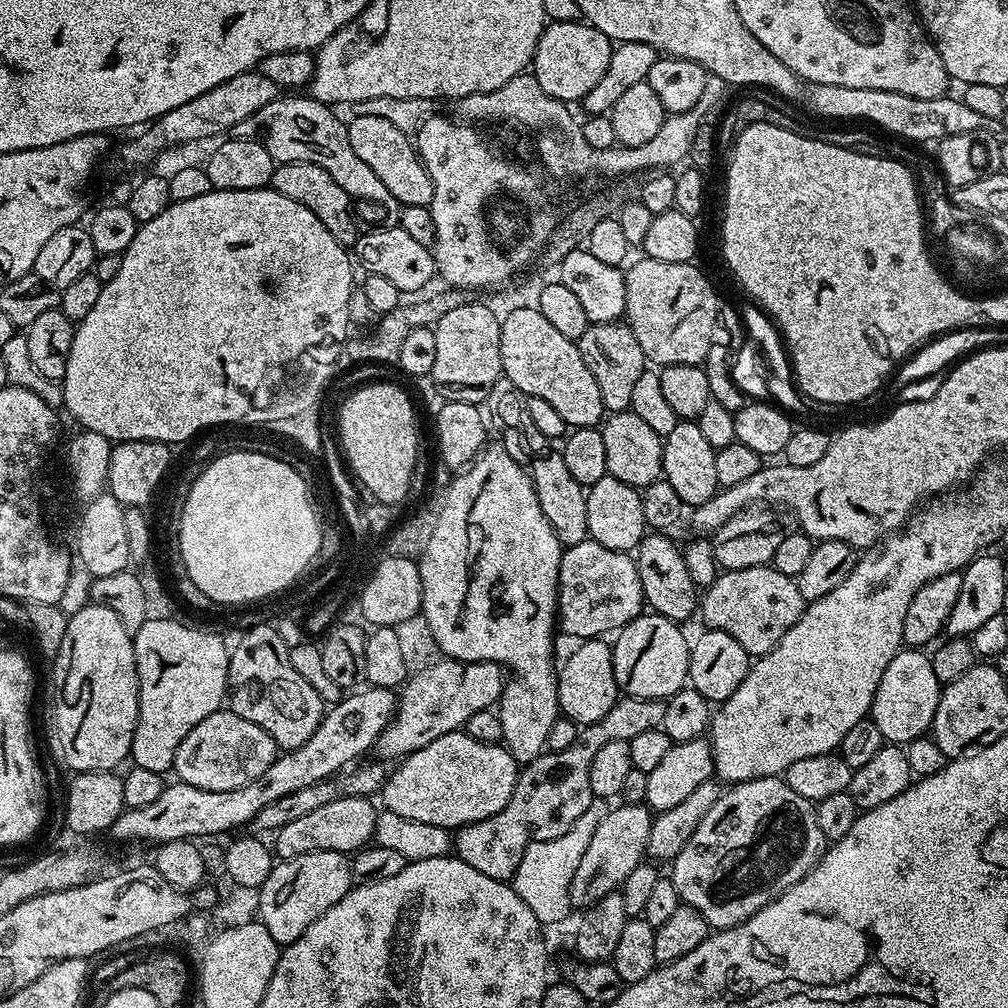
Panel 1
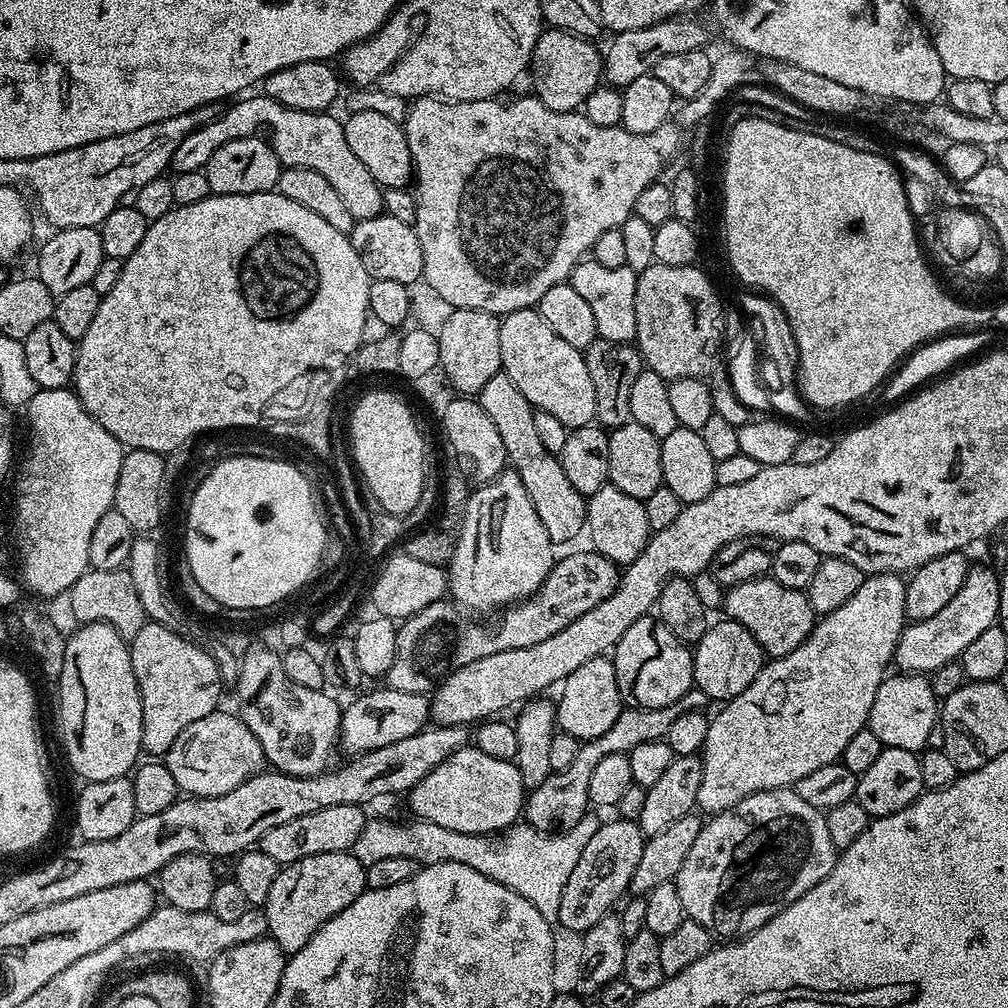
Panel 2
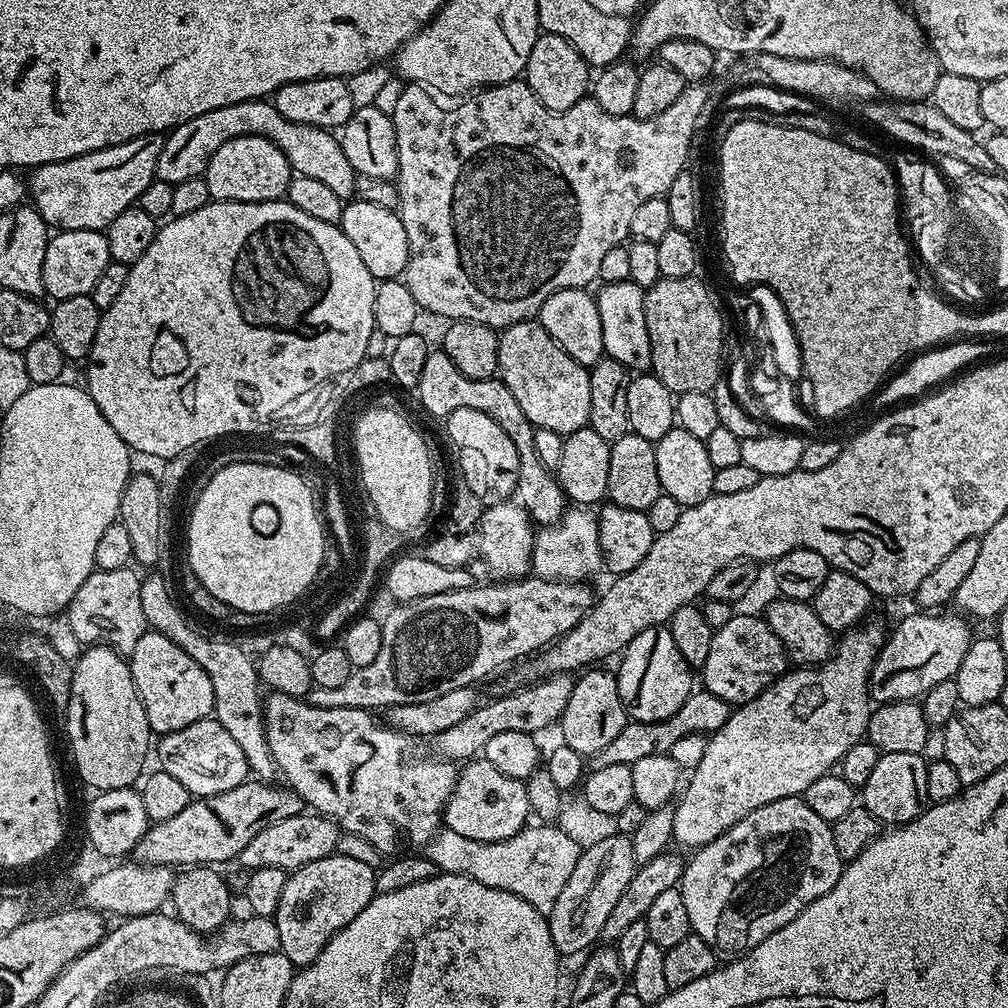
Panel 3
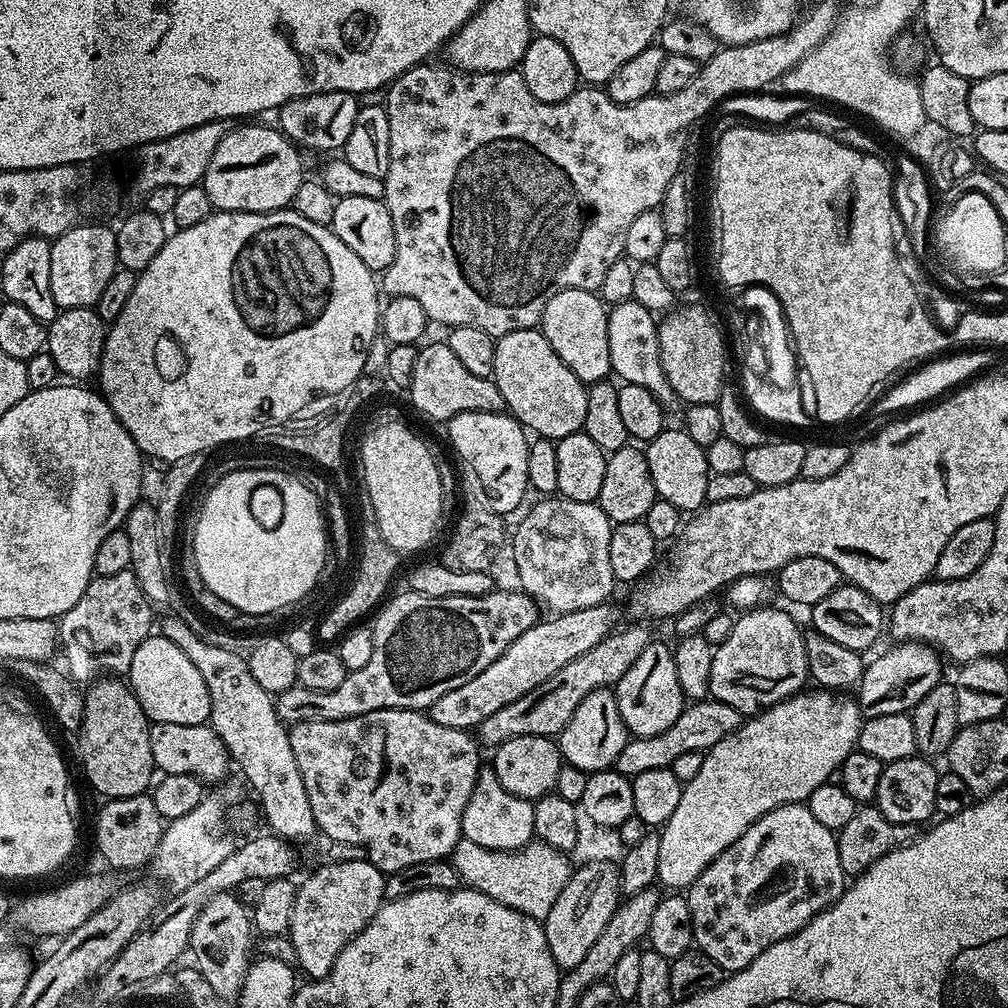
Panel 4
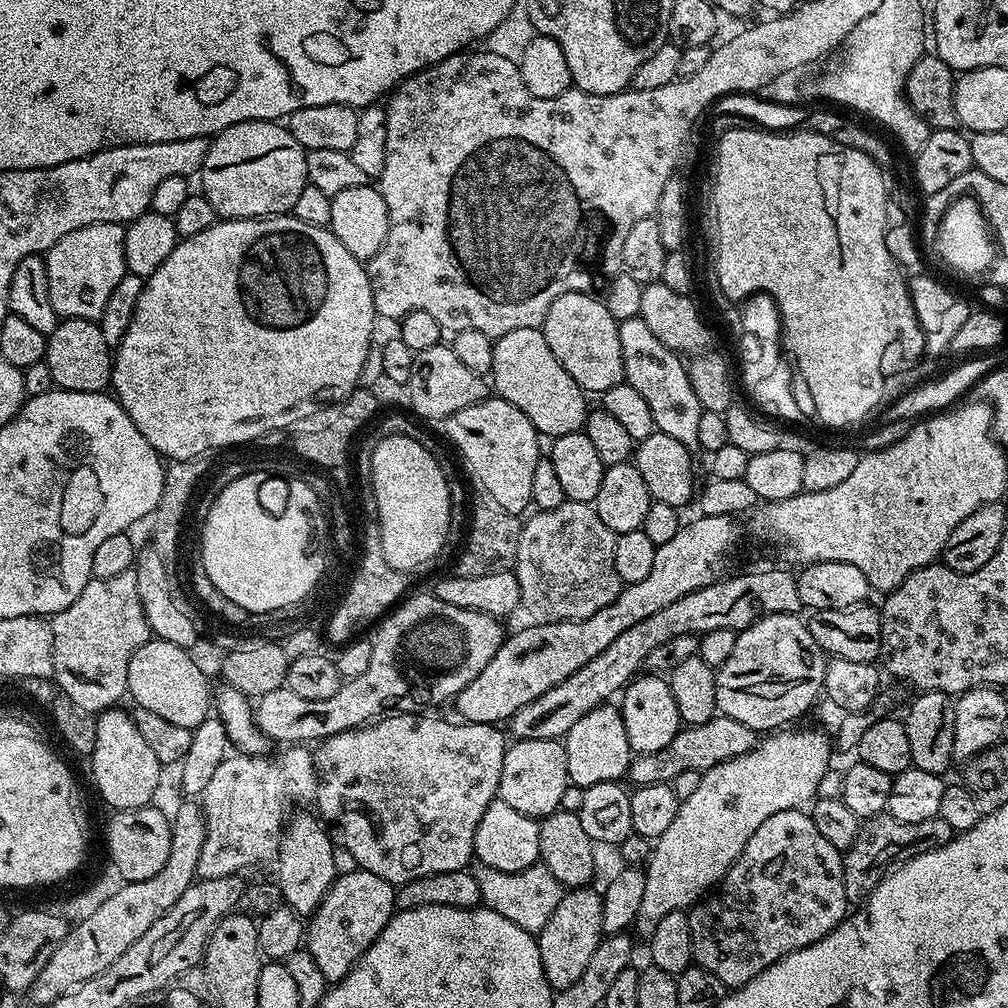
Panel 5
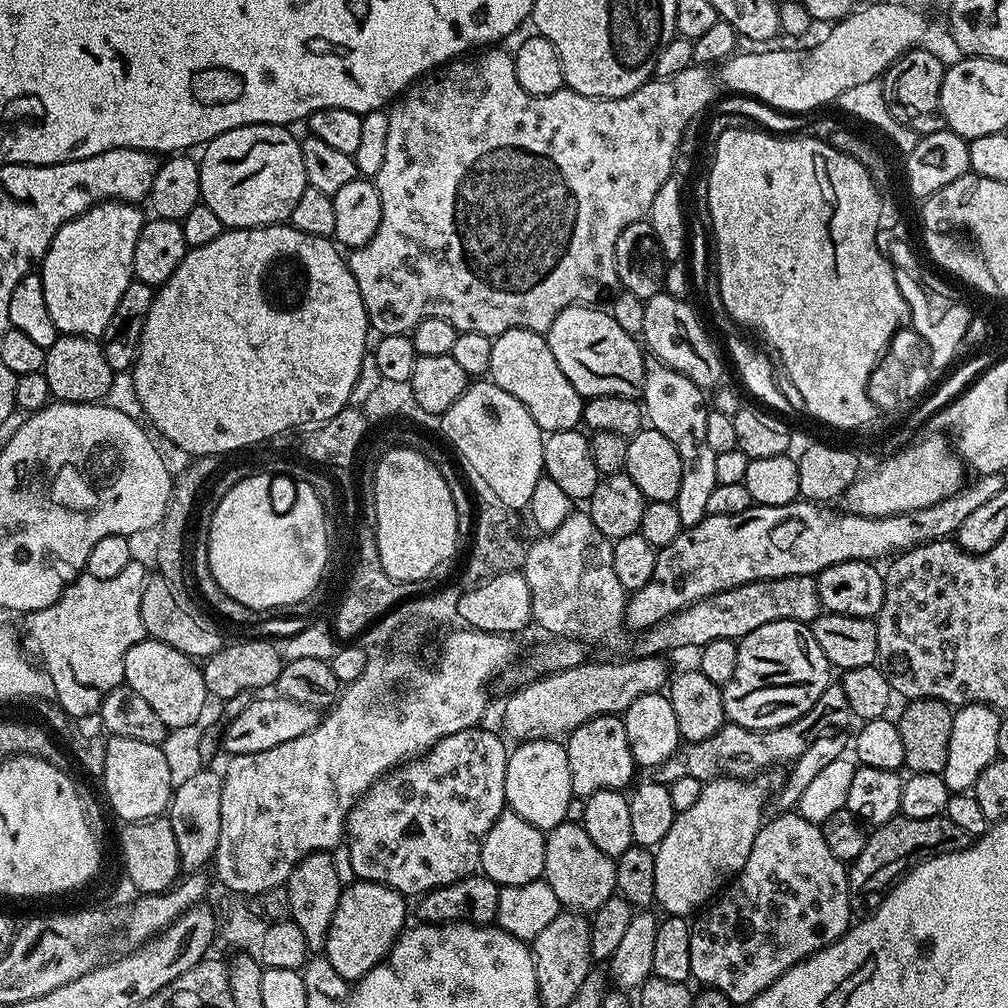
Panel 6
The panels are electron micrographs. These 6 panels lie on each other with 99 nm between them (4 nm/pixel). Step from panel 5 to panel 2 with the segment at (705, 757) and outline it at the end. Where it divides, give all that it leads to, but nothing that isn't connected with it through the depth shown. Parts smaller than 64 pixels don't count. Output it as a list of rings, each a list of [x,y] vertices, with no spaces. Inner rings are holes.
[[[693,690],[687,692],[680,699],[678,707],[671,708],[634,708],[625,707],[621,711],[618,722],[606,730],[606,734],[598,734],[598,738],[583,741],[578,750],[578,758],[570,762],[561,772],[552,772],[541,782],[538,787],[527,793],[523,819],[539,832],[555,832],[574,828],[577,822],[586,815],[590,805],[588,803],[588,791],[590,790],[590,777],[606,754],[627,754],[634,750],[634,746],[642,746],[642,742],[662,740],[667,737],[674,718],[678,718],[681,712],[695,712],[707,709],[710,701],[705,692]]]

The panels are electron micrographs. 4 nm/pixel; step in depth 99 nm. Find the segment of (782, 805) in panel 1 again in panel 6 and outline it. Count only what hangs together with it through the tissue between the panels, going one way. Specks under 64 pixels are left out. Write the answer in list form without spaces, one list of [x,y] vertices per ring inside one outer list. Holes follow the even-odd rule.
[[[784,810],[776,815],[780,816],[774,817],[773,820],[765,819],[761,823],[758,834],[754,838],[754,846],[750,846],[750,858],[746,858],[746,866],[742,866],[742,870],[731,883],[695,917],[695,920],[697,919],[696,924],[694,920],[691,925],[691,979],[693,981],[697,980],[697,985],[720,990],[722,994],[726,994],[726,998],[730,998],[730,1002],[734,1006],[746,1006],[754,998],[758,998],[758,994],[762,994],[762,990],[766,990],[778,978],[782,978],[782,974],[786,974],[786,970],[790,970],[795,964],[802,962],[808,956],[814,955],[815,952],[821,952],[826,946],[834,943],[839,936],[844,935],[854,920],[848,901],[848,868],[845,861],[834,858],[830,846],[826,846],[823,827],[819,823],[812,823],[807,820],[796,810]]]

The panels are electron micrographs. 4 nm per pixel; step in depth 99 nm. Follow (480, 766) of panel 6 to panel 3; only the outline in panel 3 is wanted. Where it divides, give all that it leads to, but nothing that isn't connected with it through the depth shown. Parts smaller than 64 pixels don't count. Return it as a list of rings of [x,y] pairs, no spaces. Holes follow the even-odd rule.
[[[273,691],[272,697],[263,701],[264,706],[264,729],[266,730],[266,738],[270,746],[270,754],[274,758],[276,767],[281,777],[285,776],[287,787],[300,795],[301,800],[313,813],[328,816],[335,820],[336,825],[340,827],[345,833],[350,835],[360,835],[370,842],[381,857],[392,858],[401,850],[420,850],[425,844],[430,843],[437,832],[442,827],[442,817],[444,814],[444,807],[448,805],[450,794],[456,785],[456,778],[458,775],[458,768],[451,760],[437,758],[431,751],[424,752],[423,743],[417,742],[413,737],[406,732],[400,732],[398,729],[392,727],[391,724],[380,720],[379,715],[373,714],[366,708],[323,708],[322,706],[314,706],[308,703],[307,699],[299,696],[287,696],[281,692]]]

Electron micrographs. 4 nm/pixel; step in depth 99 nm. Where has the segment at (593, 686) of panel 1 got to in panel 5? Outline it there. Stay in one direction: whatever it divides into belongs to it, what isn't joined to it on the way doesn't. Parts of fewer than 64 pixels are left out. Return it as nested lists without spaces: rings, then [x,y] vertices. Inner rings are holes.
[[[605,702],[590,710],[562,740],[568,755],[568,778],[575,787],[586,789],[598,782],[619,781],[628,771],[634,753],[626,738],[624,715],[615,703]],[[621,776],[621,777],[620,777]]]

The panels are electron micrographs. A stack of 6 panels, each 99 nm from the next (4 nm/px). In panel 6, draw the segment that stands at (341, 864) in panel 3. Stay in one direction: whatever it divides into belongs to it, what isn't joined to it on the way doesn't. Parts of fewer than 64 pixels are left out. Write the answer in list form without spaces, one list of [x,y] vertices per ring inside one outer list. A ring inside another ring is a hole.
[[[356,880],[355,883],[347,885],[341,891],[338,898],[338,910],[334,910],[334,918],[330,918],[330,930],[324,939],[323,955],[342,974],[342,978],[349,982],[355,982],[364,977],[376,965],[381,963],[392,951],[392,946],[401,932],[404,931],[410,920],[410,904],[401,892],[393,888],[387,888],[385,884],[375,884],[369,880]]]

